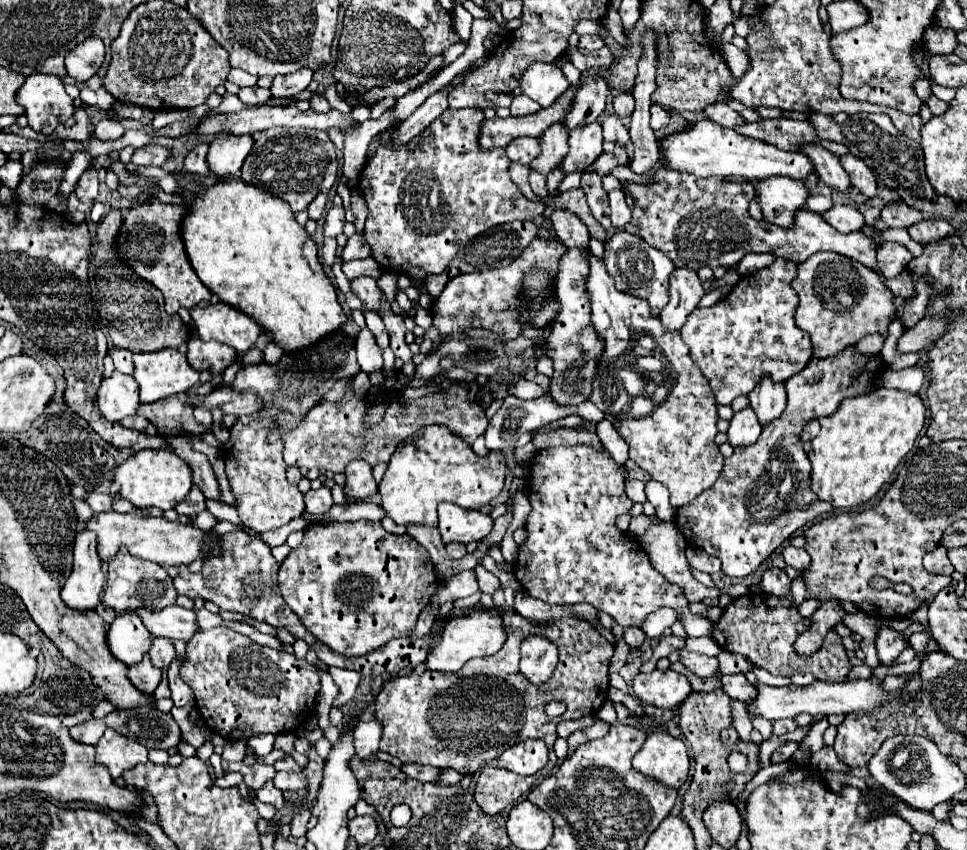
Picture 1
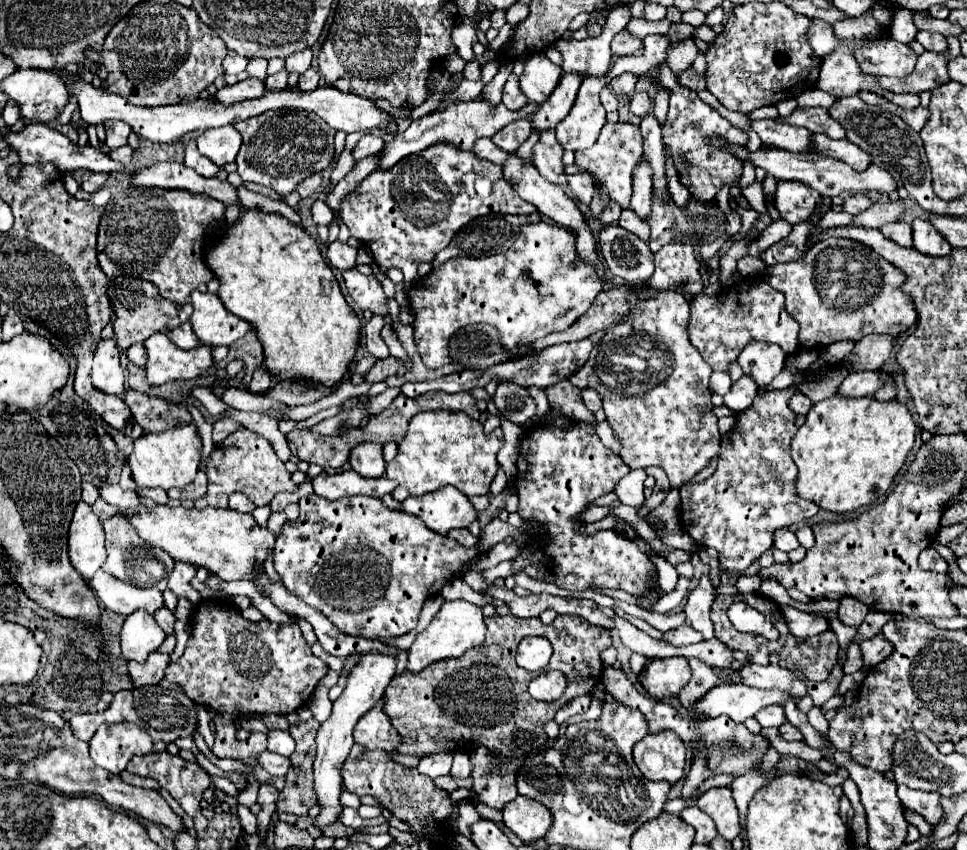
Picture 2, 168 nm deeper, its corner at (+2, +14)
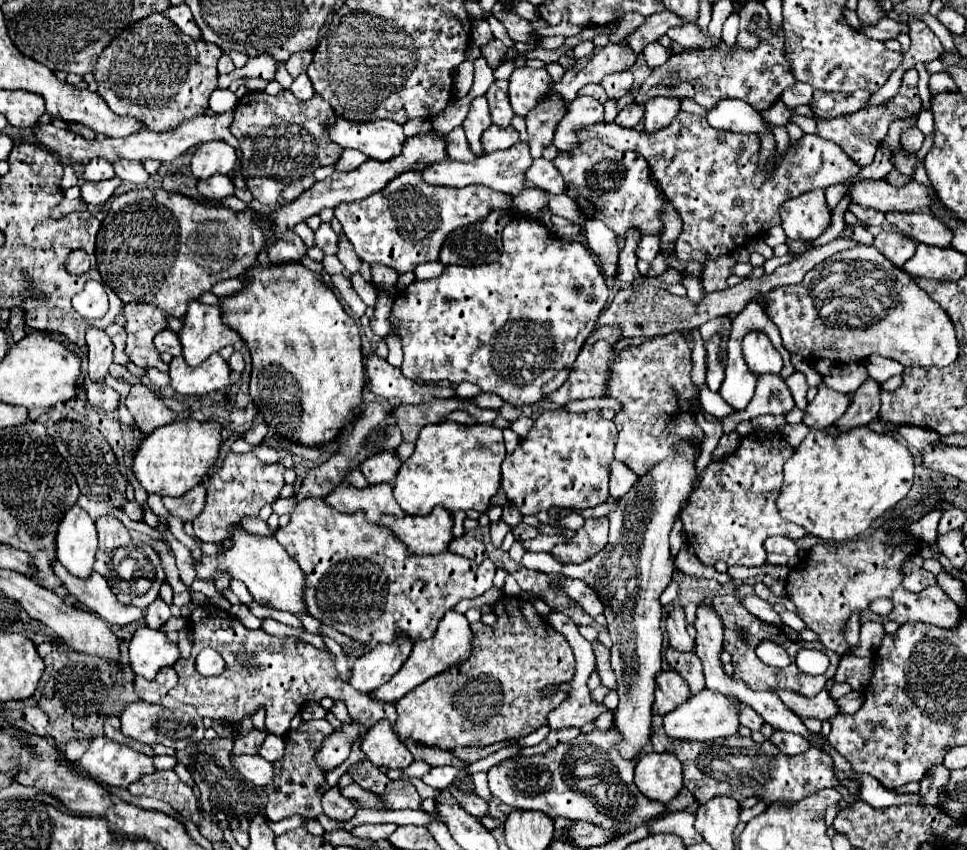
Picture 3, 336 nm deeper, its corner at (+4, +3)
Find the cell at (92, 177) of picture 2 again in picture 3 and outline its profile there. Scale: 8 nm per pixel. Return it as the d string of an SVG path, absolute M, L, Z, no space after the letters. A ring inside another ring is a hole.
M113 177L109 181L101 181L101 183L83 183L81 197L87 205L105 205L107 199L113 195L113 191L119 185L121 185L119 177Z

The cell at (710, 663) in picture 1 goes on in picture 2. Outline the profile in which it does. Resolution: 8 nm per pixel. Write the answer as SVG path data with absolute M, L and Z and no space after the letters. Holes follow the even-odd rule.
M679 626L675 630L667 630L663 634L663 640L673 644L673 646L685 646L685 644L697 644L703 640L703 636L699 636L699 632L695 632L691 626Z

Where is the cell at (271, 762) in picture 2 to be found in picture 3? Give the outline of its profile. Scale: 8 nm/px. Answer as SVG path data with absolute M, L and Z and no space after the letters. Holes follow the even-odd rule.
M231 755L233 767L251 783L265 785L273 779L273 765L261 755Z

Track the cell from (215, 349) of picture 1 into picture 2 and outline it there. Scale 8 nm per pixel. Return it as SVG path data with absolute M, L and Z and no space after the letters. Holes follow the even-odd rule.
M185 322L185 324L181 324L179 328L171 330L171 332L169 332L169 338L171 338L175 344L179 344L179 348L183 348L183 350L193 350L193 348L199 348L199 346L201 346L199 338L195 336L195 332L193 332L193 328L191 328L191 322Z

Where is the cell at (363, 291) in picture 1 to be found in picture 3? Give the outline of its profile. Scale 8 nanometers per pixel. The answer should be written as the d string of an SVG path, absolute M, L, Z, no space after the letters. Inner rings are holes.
M321 223L321 227L315 231L315 247L319 247L325 255L337 253L337 233L329 223Z

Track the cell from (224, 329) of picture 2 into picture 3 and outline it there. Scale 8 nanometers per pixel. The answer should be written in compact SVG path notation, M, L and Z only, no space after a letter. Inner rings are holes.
M201 301L189 303L183 329L177 337L181 339L183 357L189 367L197 367L221 347L241 343L241 337L223 323L221 309L217 305L203 305Z

